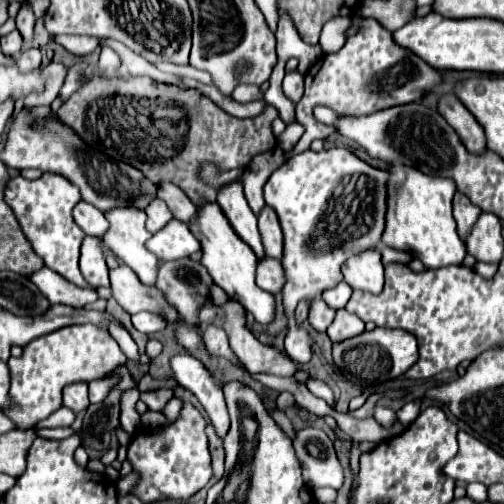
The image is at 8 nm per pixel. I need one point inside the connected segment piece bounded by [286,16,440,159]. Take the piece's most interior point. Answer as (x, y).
(371, 72)

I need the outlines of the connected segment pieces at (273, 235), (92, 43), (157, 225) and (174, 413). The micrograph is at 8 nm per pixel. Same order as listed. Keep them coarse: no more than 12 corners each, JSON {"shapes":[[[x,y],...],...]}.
{"shapes":[[[264,206],[258,230],[266,256],[282,254],[282,230],[276,212]],[[55,35],[54,42],[76,56],[98,48],[92,36]],[[152,200],[146,206],[146,230],[158,232],[172,220],[164,202]],[[173,397],[165,406],[165,416],[174,421],[180,415],[182,402]]]}

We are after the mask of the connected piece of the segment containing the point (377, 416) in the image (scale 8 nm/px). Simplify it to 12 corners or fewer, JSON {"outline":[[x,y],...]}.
{"outline":[[380,404],[374,408],[374,420],[390,426],[396,420],[396,412]]}

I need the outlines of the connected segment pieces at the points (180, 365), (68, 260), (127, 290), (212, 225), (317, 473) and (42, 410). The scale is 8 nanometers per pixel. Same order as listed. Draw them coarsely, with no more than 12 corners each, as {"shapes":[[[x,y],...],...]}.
{"shapes":[[[170,360],[178,384],[204,406],[216,434],[230,428],[222,388],[200,360]],[[60,174],[14,176],[4,202],[32,250],[68,282],[84,232],[80,192]],[[128,266],[110,270],[116,302],[128,312],[180,320],[156,286],[144,286]],[[216,202],[196,206],[190,232],[210,278],[260,324],[274,296],[258,288],[256,254]],[[296,430],[292,446],[308,488],[342,486],[332,438]],[[66,326],[8,358],[18,430],[62,406],[62,388],[126,356],[108,330]]]}

